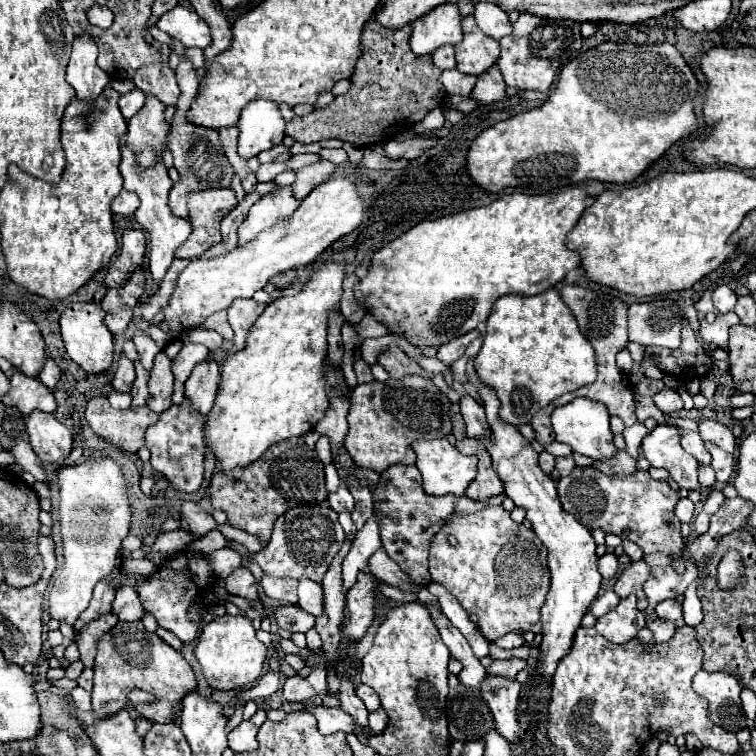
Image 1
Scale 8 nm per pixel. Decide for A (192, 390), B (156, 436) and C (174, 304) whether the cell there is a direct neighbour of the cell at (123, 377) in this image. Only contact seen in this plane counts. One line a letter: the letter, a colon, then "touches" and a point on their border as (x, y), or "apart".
A: apart
B: apart
C: apart

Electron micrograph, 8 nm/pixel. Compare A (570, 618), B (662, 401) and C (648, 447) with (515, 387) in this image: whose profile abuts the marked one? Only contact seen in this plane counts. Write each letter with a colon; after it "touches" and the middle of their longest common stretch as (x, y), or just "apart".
A: touches (495, 396)
B: apart
C: apart

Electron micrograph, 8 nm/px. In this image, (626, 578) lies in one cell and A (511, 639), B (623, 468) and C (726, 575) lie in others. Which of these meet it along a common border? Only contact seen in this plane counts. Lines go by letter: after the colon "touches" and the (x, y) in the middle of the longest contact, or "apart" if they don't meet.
A: apart
B: apart
C: apart

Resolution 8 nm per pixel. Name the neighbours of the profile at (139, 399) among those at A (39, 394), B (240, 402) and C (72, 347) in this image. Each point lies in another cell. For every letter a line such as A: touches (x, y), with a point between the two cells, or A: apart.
A: apart
B: apart
C: apart

